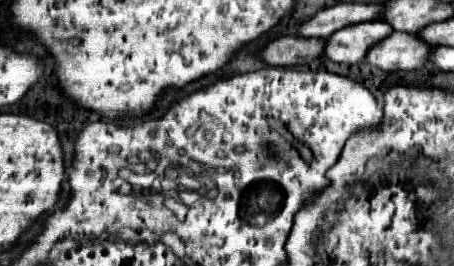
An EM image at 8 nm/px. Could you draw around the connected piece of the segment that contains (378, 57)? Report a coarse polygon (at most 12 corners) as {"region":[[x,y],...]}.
{"region":[[394,31],[368,51],[366,63],[384,71],[422,69],[436,49]]}

